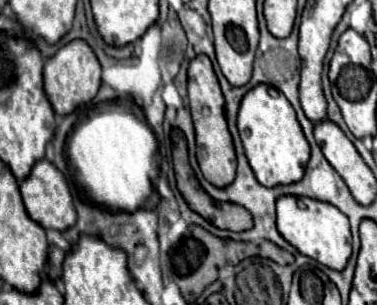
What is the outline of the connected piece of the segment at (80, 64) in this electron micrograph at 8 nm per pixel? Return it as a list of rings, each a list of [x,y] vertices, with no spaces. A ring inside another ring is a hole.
[[[74,39],[68,45],[64,45],[62,49],[58,49],[44,63],[44,91],[46,91],[54,111],[60,115],[66,115],[66,113],[72,113],[80,103],[90,101],[98,93],[98,87],[102,83],[100,75],[102,75],[102,67],[98,63],[98,57],[86,41]]]

